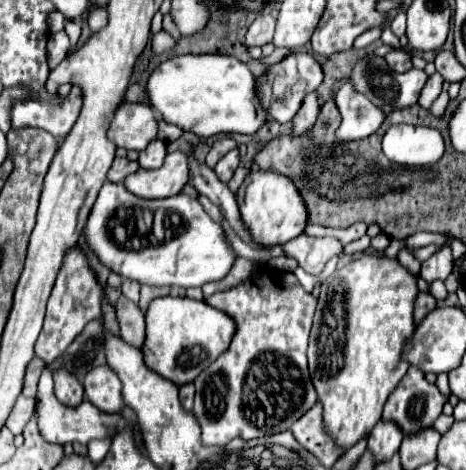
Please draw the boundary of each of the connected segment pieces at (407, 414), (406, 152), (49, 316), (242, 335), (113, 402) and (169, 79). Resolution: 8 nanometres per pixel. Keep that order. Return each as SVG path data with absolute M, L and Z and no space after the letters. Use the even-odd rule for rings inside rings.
M409 367L383 409L383 421L395 423L403 435L415 435L433 427L435 419L441 415L443 403L443 395L435 385L425 381L423 371Z
M391 125L383 135L383 153L399 165L433 165L445 151L439 131L427 127Z
M75 245L67 249L61 269L57 273L55 287L47 303L45 325L35 343L35 355L45 363L53 363L73 343L73 339L83 331L83 327L93 319L101 319L101 287L89 265L87 255L79 245Z
M265 267L259 275L253 275L241 285L211 295L207 303L231 315L237 323L237 333L229 351L223 353L215 363L211 363L211 367L207 367L207 371L203 371L203 375L193 381L197 389L193 415L199 421L203 445L223 447L235 437L259 439L287 431L317 403L317 395L307 371L307 345L317 299L307 293L291 273L279 273Z
M109 365L93 367L83 379L87 399L107 413L119 413L123 407L121 381Z
M179 55L163 61L147 81L147 93L151 105L161 113L167 123L173 123L185 131L193 131L199 137L211 137L219 133L243 133L255 135L267 123L267 111L257 97L257 77L249 67L231 55Z

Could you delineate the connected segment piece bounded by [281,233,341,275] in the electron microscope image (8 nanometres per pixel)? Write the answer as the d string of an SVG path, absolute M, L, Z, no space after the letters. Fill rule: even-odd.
M299 235L287 243L281 245L285 255L295 257L299 261L299 265L311 273L311 275L319 275L323 271L323 263L341 253L341 243L337 239L331 237L309 237L309 235Z

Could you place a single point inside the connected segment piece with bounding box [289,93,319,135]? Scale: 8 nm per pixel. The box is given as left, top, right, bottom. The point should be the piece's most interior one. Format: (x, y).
(304, 120)

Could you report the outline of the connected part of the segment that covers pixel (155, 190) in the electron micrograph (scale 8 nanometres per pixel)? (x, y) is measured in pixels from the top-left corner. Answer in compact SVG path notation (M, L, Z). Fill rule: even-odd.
M175 151L165 157L159 169L153 169L153 171L137 169L135 173L123 179L123 185L135 197L163 199L163 197L173 197L175 193L179 193L187 181L189 181L187 157L183 151Z

